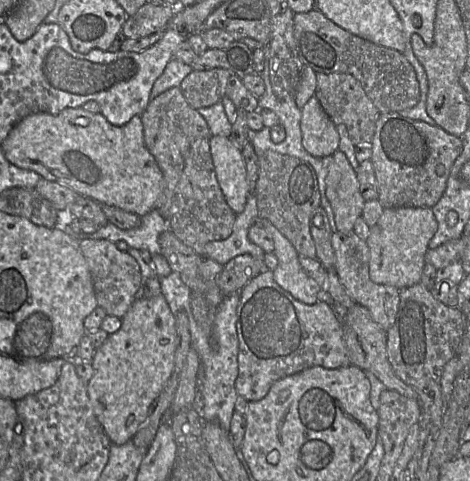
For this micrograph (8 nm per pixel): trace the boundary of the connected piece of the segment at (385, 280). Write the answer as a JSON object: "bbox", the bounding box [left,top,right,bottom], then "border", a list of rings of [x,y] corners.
{"bbox":[366,207,438,290],"border":[[[394,207],[386,208],[377,223],[371,227],[366,243],[370,251],[369,276],[381,285],[399,290],[420,282],[426,265],[428,245],[438,230],[438,222],[431,208]]]}

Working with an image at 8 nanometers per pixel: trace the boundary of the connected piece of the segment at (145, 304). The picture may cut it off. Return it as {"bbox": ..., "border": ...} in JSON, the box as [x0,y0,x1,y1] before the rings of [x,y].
{"bbox":[87,293,177,445],"border":[[[162,293],[152,298],[143,297],[135,300],[121,320],[121,328],[110,334],[96,349],[91,361],[94,373],[87,383],[87,393],[95,416],[110,442],[115,445],[123,445],[130,441],[145,423],[151,404],[174,372],[177,349],[175,316]]]}

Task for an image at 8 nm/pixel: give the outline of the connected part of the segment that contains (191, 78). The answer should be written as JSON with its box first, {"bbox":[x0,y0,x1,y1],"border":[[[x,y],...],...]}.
{"bbox":[180,69,231,110],"border":[[[225,69],[193,71],[182,82],[180,90],[195,110],[209,108],[226,97],[231,73]]]}

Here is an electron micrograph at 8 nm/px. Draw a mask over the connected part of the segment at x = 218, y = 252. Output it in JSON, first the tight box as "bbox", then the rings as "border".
{"bbox":[205,192,265,266],"border":[[[253,192],[249,194],[244,210],[237,214],[232,234],[225,240],[208,242],[205,245],[207,257],[223,266],[244,254],[264,261],[265,252],[248,238],[249,228],[257,223],[259,218],[256,195]]]}

